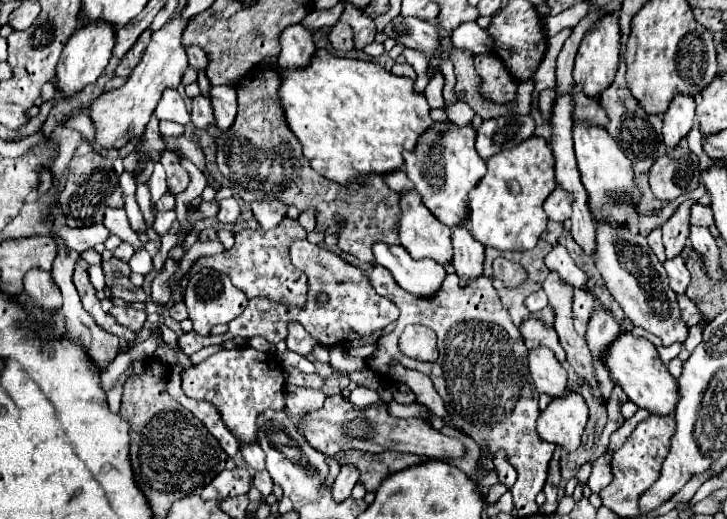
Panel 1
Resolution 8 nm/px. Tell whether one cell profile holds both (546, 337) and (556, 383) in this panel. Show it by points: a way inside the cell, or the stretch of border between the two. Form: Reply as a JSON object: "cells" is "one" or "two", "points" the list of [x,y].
{"cells":"two","points":[[529,352],[538,347],[548,347],[562,364]]}

